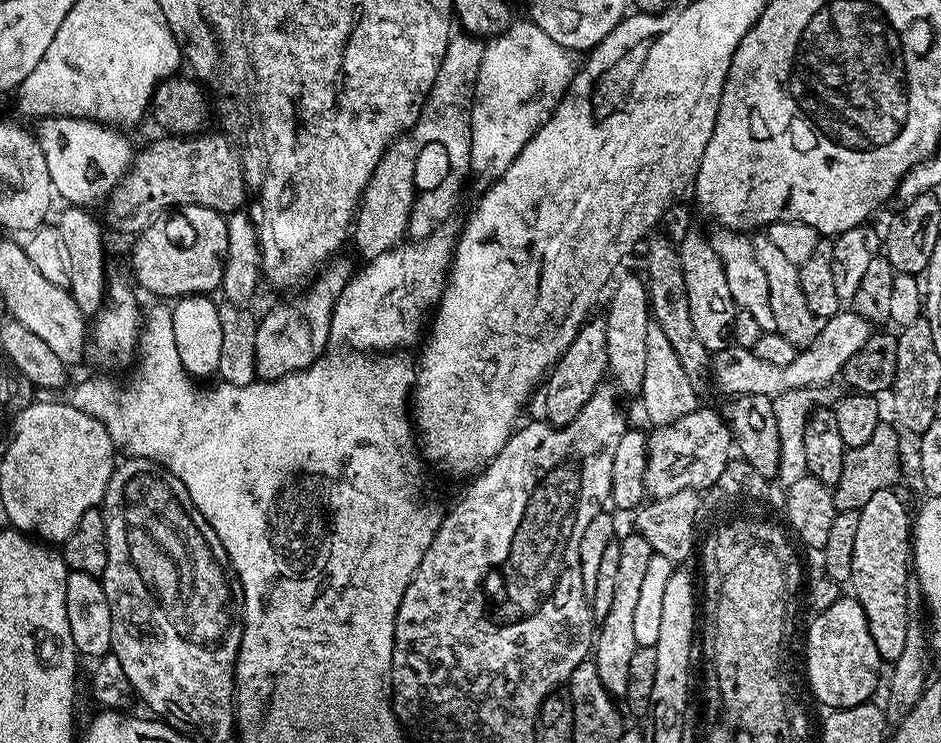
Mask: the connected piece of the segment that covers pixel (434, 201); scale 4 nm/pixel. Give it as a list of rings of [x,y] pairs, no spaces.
[[[456,32],[448,40],[446,54],[442,66],[435,75],[427,98],[421,105],[420,116],[416,119],[415,126],[409,128],[399,138],[392,141],[382,157],[408,156],[417,158],[421,150],[427,149],[431,144],[437,144],[446,150],[450,166],[442,182],[429,185],[421,189],[414,199],[409,216],[407,235],[412,240],[424,240],[433,232],[437,225],[445,223],[458,200],[464,178],[471,175],[470,146],[472,145],[472,112],[475,108],[475,95],[478,74],[485,49],[485,43],[471,33]]]

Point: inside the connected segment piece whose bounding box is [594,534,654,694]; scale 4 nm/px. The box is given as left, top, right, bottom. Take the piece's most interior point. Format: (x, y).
(615, 646)

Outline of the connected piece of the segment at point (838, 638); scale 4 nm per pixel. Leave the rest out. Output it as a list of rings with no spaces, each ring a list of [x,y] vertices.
[[[841,594],[838,602],[830,606],[830,610],[822,610],[811,617],[812,625],[808,628],[808,649],[804,656],[808,659],[808,684],[812,692],[825,704],[825,709],[853,708],[859,704],[867,704],[873,699],[876,687],[881,687],[880,667],[882,661],[878,654],[878,646],[874,646],[874,638],[870,638],[870,626],[866,622],[866,614],[862,606],[851,594]]]

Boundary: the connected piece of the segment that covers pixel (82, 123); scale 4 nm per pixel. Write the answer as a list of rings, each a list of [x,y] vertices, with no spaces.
[[[49,116],[39,121],[38,143],[46,158],[46,170],[50,170],[55,195],[72,206],[93,206],[99,200],[107,201],[116,189],[116,183],[128,172],[132,164],[134,147],[123,136],[119,127],[99,120],[81,120],[78,116]]]

